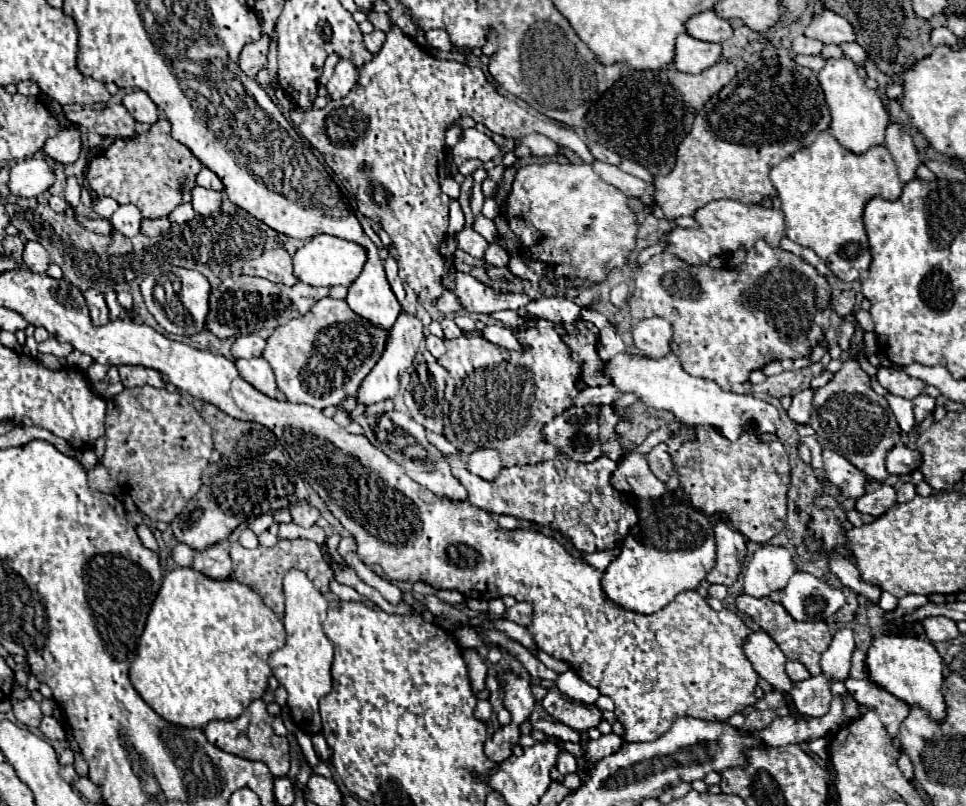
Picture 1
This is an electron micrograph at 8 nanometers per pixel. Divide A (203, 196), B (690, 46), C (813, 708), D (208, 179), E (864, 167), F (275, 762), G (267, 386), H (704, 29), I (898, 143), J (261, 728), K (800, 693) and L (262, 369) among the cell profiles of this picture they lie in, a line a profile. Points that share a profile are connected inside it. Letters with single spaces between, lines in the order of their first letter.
A
B
C K
D
E
F J
G L
H
I

